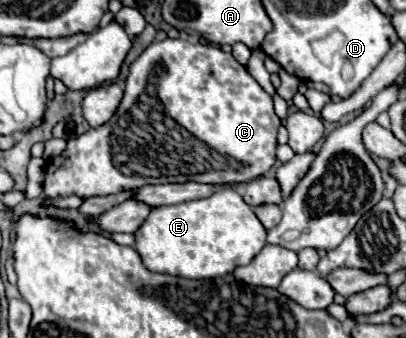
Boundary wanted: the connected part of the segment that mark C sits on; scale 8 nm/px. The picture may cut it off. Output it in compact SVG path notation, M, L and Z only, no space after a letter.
M164 39L150 43L140 57L130 65L130 73L126 77L126 89L124 97L112 115L112 119L100 127L94 127L86 131L84 135L78 135L76 139L66 141L66 149L58 155L46 161L46 181L44 181L44 195L50 199L56 197L92 197L92 195L112 195L126 189L138 189L152 183L186 183L186 181L198 181L198 183L214 183L214 185L232 185L232 183L248 183L260 175L264 175L276 161L276 129L280 127L280 119L274 113L272 97L252 79L252 75L246 71L244 65L240 65L232 53L222 51L214 45L202 45L202 43L190 43L182 39Z

